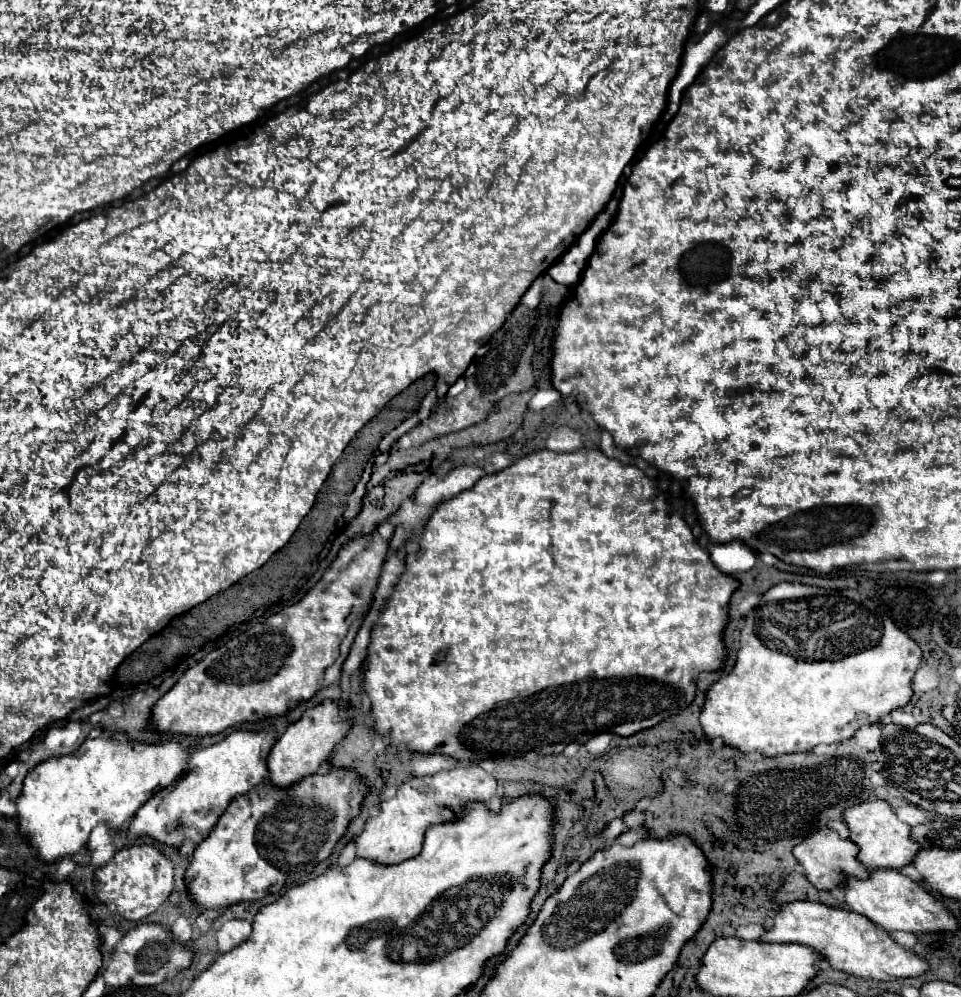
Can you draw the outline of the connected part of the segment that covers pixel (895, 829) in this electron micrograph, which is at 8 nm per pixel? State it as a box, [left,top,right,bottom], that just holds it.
[844,798,920,870]

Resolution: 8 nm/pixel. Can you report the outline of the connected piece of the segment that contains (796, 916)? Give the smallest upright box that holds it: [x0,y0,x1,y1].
[758,902,928,980]

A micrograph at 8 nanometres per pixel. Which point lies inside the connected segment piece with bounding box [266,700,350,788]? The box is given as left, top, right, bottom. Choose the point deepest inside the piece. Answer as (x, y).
(306, 744)

